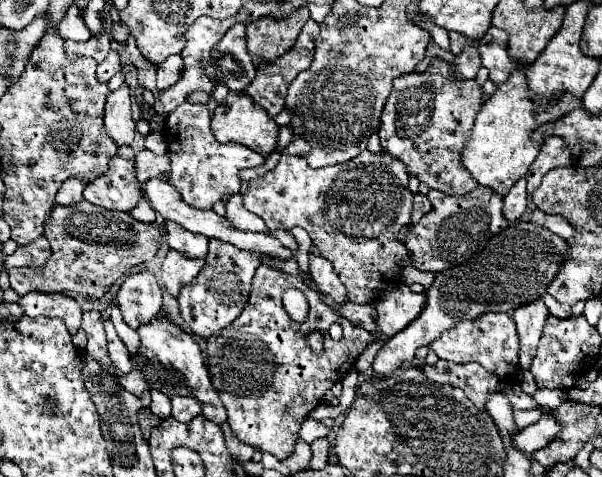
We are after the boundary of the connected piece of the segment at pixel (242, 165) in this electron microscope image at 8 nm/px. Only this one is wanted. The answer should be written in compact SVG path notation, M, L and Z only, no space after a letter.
M181 103L165 119L165 137L169 141L171 173L167 183L181 193L183 201L197 209L211 209L211 205L225 195L233 195L241 187L239 173L247 167L259 167L265 157L251 151L249 147L235 143L219 143L211 133L209 109L203 103Z

